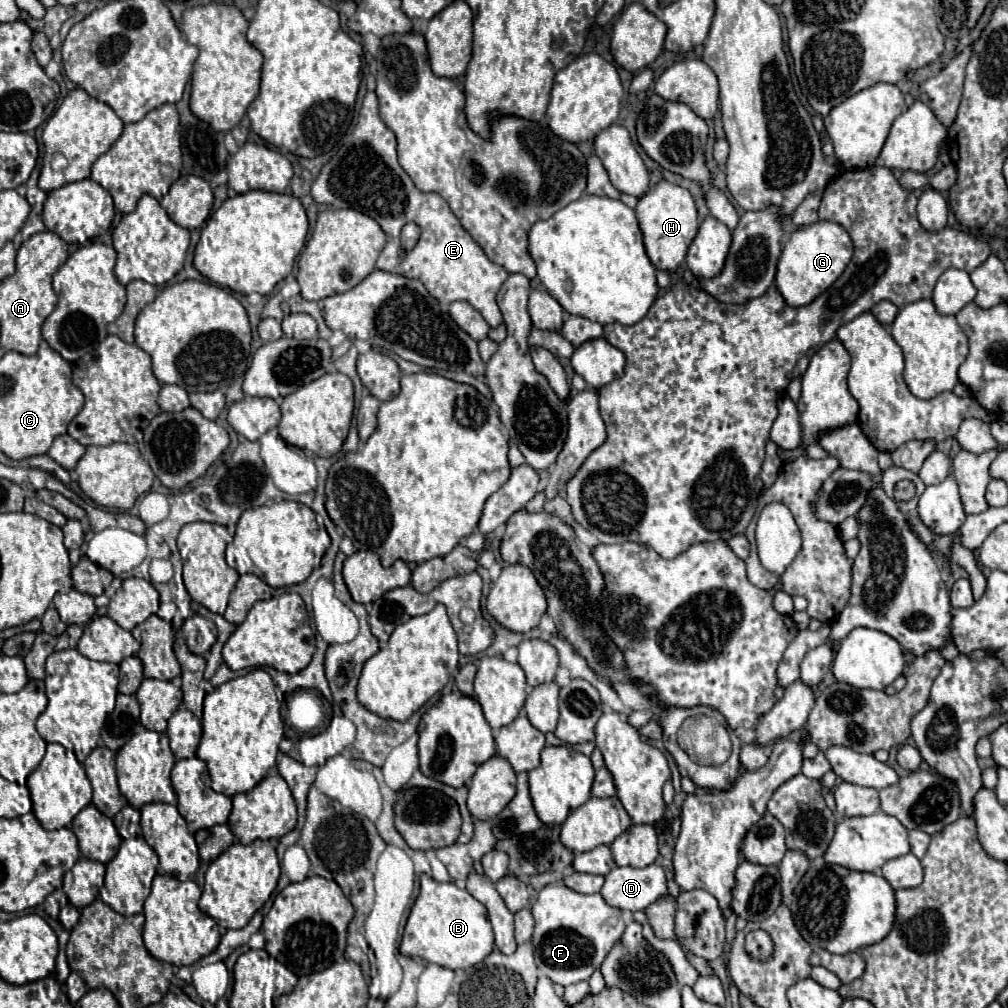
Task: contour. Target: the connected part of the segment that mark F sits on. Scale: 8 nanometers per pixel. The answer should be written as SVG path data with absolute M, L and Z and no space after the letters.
M549 884L537 892L531 912L535 916L535 962L547 978L561 986L589 980L591 972L601 966L607 952L625 932L625 920L619 908L609 906L601 894L579 894L565 884Z

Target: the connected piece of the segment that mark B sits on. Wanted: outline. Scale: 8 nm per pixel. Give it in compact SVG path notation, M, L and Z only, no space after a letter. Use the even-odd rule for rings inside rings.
M421 876L421 892L411 908L399 952L409 958L421 958L429 964L439 964L449 970L465 970L479 964L493 952L493 930L487 920L487 910L467 890L457 888L453 882L441 884L431 876Z

